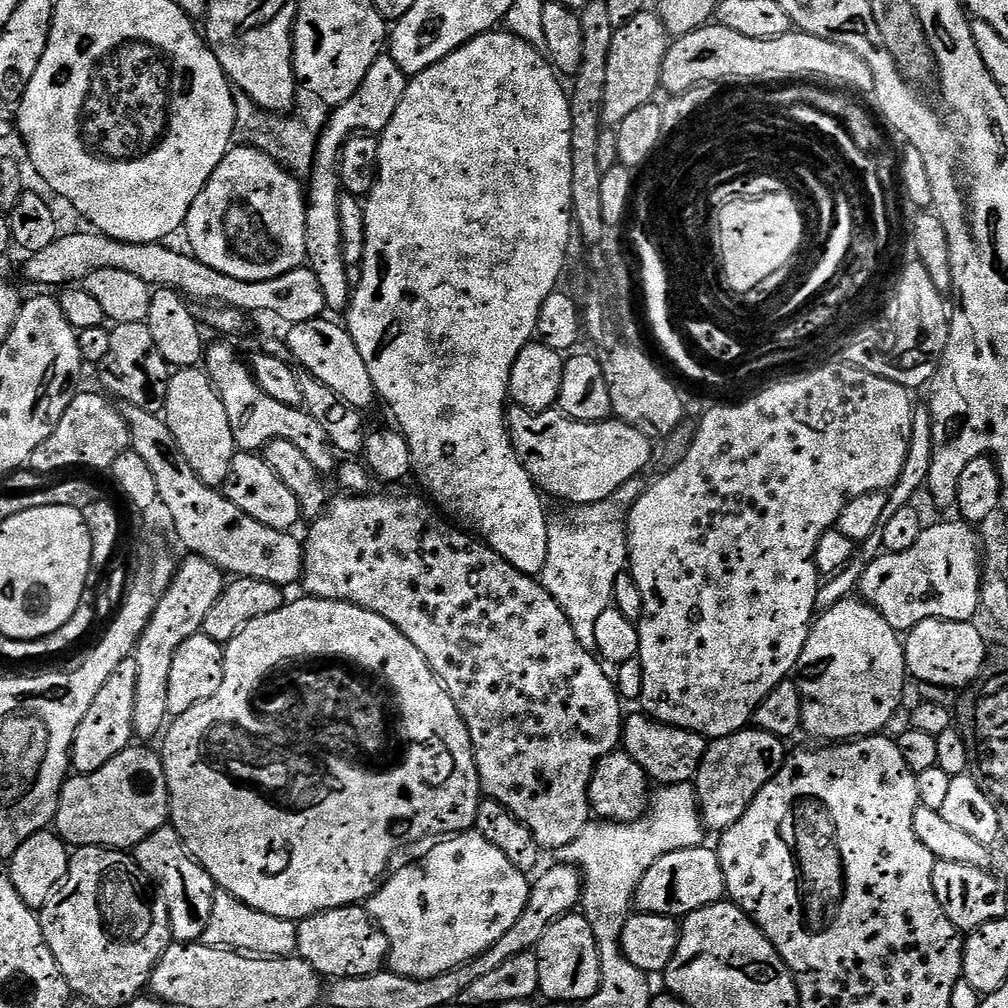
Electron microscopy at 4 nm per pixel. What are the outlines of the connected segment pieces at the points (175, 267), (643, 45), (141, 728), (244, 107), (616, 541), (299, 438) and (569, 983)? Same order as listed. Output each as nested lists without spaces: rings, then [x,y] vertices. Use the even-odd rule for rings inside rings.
[[[95,230],[87,231],[65,231],[54,242],[50,242],[46,250],[31,253],[24,264],[25,274],[36,284],[68,286],[73,282],[83,282],[87,276],[94,274],[94,270],[126,270],[126,274],[138,274],[138,278],[142,278],[142,282],[153,289],[174,288],[189,297],[216,300],[212,302],[238,308],[245,314],[269,312],[270,315],[285,320],[285,325],[288,326],[319,320],[325,315],[322,285],[307,266],[290,270],[278,278],[250,282],[242,278],[230,278],[230,274],[218,274],[218,270],[206,266],[187,251],[184,253],[176,248],[167,248],[169,245],[164,242],[131,244],[125,240],[103,236]]]
[[[655,11],[639,12],[630,22],[616,29],[614,42],[610,42],[610,62],[606,65],[606,98],[602,102],[602,121],[608,126],[619,126],[622,118],[627,118],[638,106],[646,106],[657,99],[656,92],[661,91],[660,75],[662,62],[668,53],[670,37],[662,18]]]
[[[191,554],[185,555],[185,557],[184,561],[182,559],[179,561],[166,594],[162,594],[142,638],[136,643],[134,659],[138,666],[138,678],[134,690],[134,733],[139,739],[141,736],[144,739],[141,741],[144,742],[152,742],[148,740],[154,739],[156,735],[157,739],[169,719],[166,697],[170,683],[170,666],[174,663],[174,654],[178,650],[178,646],[182,646],[182,642],[186,642],[186,638],[197,635],[203,629],[207,612],[213,608],[214,602],[218,602],[218,598],[224,593],[226,587],[226,574],[214,562]]]
[[[233,91],[232,97],[236,111],[233,141],[240,146],[256,148],[262,154],[274,158],[274,162],[281,164],[297,178],[311,177],[318,139],[317,133],[312,133],[311,126],[306,121],[292,116],[293,114],[268,112],[265,108],[260,108],[242,91]]]
[[[643,475],[635,476],[626,482],[612,495],[611,500],[603,500],[597,504],[586,504],[575,509],[569,520],[553,519],[548,525],[548,541],[546,542],[546,566],[540,571],[539,581],[544,589],[552,595],[554,602],[566,614],[570,626],[574,626],[574,634],[578,642],[589,650],[595,649],[594,622],[598,622],[602,610],[613,607],[615,594],[615,579],[628,566],[628,529],[622,523],[627,521],[628,511],[649,486],[649,481]]]
[[[228,344],[207,345],[202,361],[216,392],[222,398],[222,406],[226,406],[226,418],[230,422],[230,434],[234,434],[234,442],[241,452],[259,453],[271,440],[289,440],[314,462],[321,474],[335,473],[338,467],[338,456],[328,440],[326,430],[314,422],[314,418],[303,407],[291,408],[276,399],[270,398],[266,390],[258,384],[251,367],[240,361],[240,356]]]
[[[569,914],[558,918],[542,934],[534,949],[538,962],[539,995],[564,1004],[586,1002],[600,985],[600,951],[594,930],[583,914]]]

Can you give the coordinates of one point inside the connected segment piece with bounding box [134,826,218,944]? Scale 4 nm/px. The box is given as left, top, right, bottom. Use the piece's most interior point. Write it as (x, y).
(189, 892)

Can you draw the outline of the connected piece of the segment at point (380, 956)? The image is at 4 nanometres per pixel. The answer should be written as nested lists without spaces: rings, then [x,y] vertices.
[[[367,907],[335,908],[299,921],[296,951],[321,977],[365,976],[385,967],[388,939],[380,925],[369,916]]]

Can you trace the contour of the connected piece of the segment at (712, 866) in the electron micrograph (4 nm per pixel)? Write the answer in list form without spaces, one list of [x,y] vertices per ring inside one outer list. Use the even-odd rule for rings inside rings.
[[[708,847],[679,848],[658,858],[658,862],[642,874],[642,882],[638,882],[635,907],[641,912],[683,918],[694,914],[694,910],[721,903],[725,899],[726,889],[720,853],[715,847]]]

